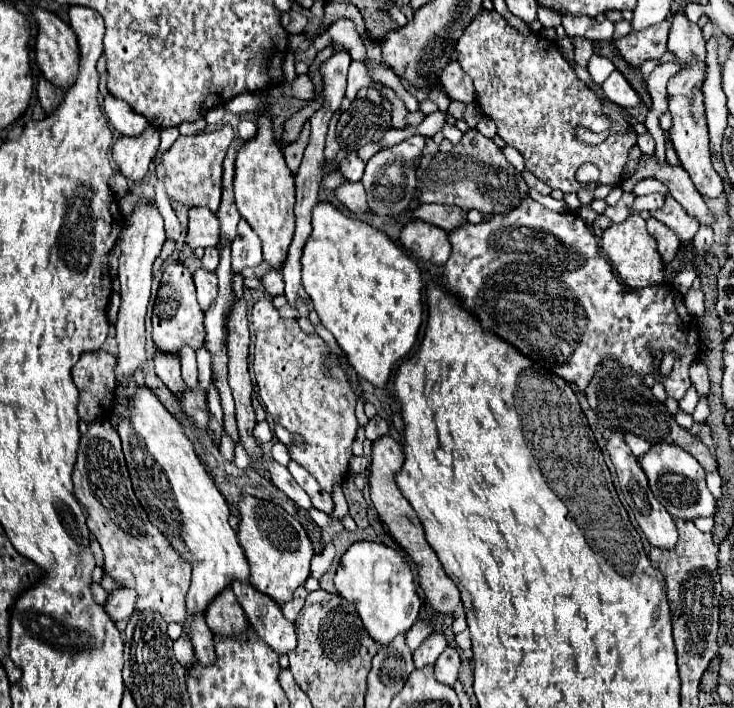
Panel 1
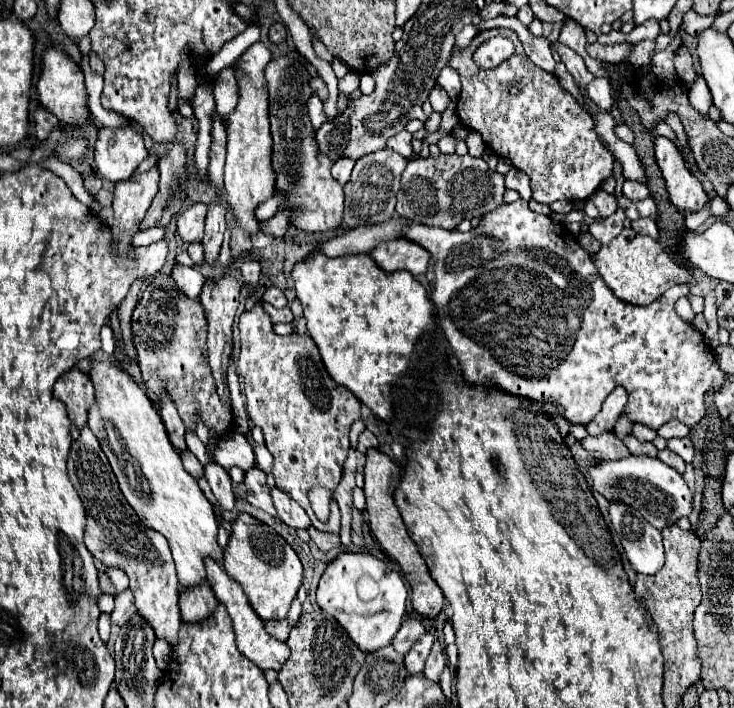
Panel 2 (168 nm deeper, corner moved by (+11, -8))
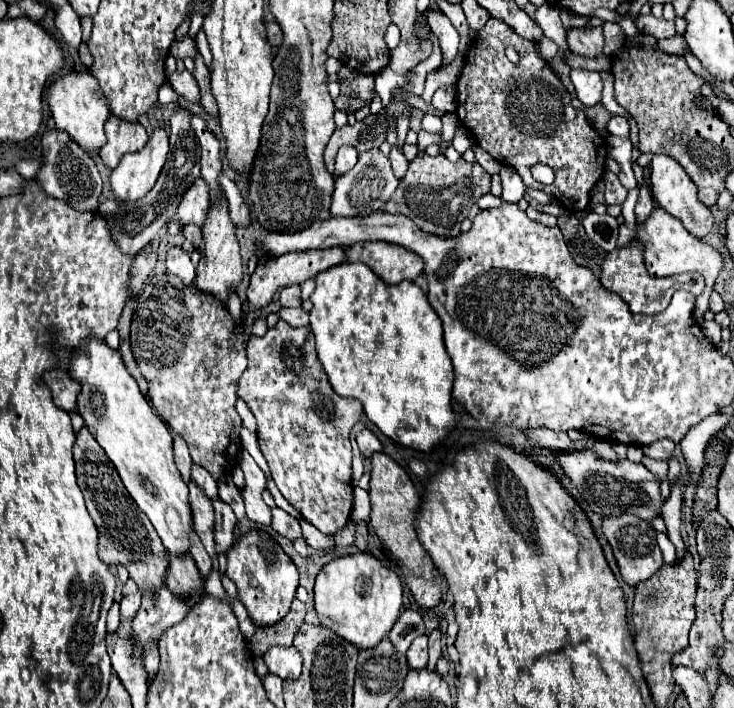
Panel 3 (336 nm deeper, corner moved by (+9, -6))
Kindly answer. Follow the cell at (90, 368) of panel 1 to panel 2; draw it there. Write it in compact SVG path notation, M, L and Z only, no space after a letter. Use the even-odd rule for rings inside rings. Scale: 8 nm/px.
M72 367L66 373L62 373L54 383L54 395L68 407L70 421L78 429L82 429L88 423L90 405L96 403L92 379L80 369Z

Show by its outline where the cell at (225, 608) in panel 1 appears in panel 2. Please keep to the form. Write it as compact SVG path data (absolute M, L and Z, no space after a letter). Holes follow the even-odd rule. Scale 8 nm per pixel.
M208 583L180 591L180 613L184 623L200 623L212 617L218 607L218 599Z

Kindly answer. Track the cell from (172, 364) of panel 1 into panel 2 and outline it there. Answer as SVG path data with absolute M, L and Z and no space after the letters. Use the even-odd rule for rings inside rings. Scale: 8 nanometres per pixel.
M160 393L160 395L158 395L158 405L160 405L160 415L162 415L162 421L164 421L164 425L166 425L170 443L172 443L178 451L182 451L182 449L186 447L186 441L184 441L184 431L186 431L186 427L184 427L180 415L178 415L174 403L170 401L168 393Z

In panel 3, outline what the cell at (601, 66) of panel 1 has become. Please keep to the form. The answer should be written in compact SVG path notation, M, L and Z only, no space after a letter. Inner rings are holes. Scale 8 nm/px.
M544 3L544 5L540 5L540 7L536 9L534 21L544 29L544 35L546 35L546 37L550 37L562 51L570 53L568 43L566 43L566 29L562 27L558 13L560 13L560 9L558 9L556 5Z

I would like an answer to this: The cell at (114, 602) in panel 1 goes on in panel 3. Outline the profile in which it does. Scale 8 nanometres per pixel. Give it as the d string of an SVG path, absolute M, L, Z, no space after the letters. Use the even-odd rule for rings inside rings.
M142 593L122 597L122 601L120 601L120 615L122 615L122 619L126 619L126 617L134 617L134 615L138 613L140 601L142 601Z

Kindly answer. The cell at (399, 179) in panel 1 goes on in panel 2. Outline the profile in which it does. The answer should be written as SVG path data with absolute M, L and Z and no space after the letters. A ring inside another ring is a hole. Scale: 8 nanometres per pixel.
M380 149L370 153L368 157L360 157L352 169L350 181L344 185L346 193L346 209L344 209L344 225L354 229L368 223L382 223L394 215L396 195L400 191L400 177L406 169L408 159L392 149Z

